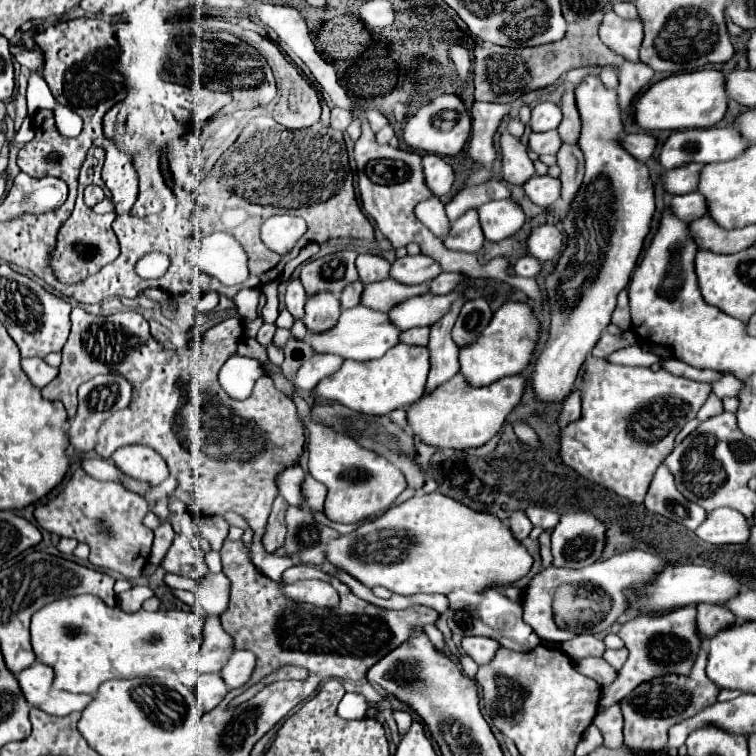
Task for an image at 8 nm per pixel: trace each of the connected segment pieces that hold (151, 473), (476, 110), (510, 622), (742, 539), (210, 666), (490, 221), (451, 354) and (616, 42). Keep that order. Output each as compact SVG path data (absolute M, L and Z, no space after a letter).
M126 445L114 451L112 455L118 469L122 469L124 475L134 477L138 481L144 481L148 485L160 485L164 479L168 479L168 467L164 459L146 445Z
M474 103L472 107L472 137L470 137L470 155L474 161L490 167L496 159L494 135L500 127L502 117L510 113L510 105L500 103Z
M486 587L484 591L478 591L478 593L458 589L448 595L448 603L450 605L448 605L446 617L452 633L458 633L462 637L484 635L484 637L496 639L502 647L512 651L530 651L538 643L542 643L542 639L532 631L532 627L522 621L522 605L516 601L510 601L500 587Z
M714 509L694 533L712 545L746 543L750 537L750 521L734 509Z
M206 617L204 645L200 649L200 673L220 673L234 653L230 635L222 629L218 617Z
M510 197L508 201L490 201L476 209L484 237L488 241L502 241L512 237L526 221L522 205Z
M458 299L458 303L454 303L454 307L438 321L434 323L430 329L430 375L428 375L428 383L426 383L426 393L434 391L434 387L440 387L442 383L446 383L448 379L452 379L458 371L460 371L460 363L458 363L458 351L460 347L452 341L452 327L454 321L460 313L460 307L464 305L464 299Z
M608 11L600 23L600 39L626 61L638 61L642 35L640 19L628 21L618 17L614 11Z

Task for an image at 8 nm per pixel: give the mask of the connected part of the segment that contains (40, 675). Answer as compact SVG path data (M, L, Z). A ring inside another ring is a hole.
M38 661L30 665L26 671L18 673L18 681L28 703L50 715L62 717L68 715L70 711L82 711L94 699L94 695L54 689L52 679L54 679L54 669Z

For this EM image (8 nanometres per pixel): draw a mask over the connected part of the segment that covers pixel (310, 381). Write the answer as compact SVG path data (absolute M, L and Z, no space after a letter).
M314 355L310 361L306 361L294 379L296 389L312 391L324 377L330 377L338 367L342 367L344 359L338 359L338 355Z

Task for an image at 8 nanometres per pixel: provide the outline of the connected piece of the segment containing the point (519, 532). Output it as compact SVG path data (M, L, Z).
M514 511L510 515L510 519L508 519L508 527L510 527L510 531L514 533L514 537L518 541L524 541L530 535L530 531L532 531L532 523L524 515L524 511Z

